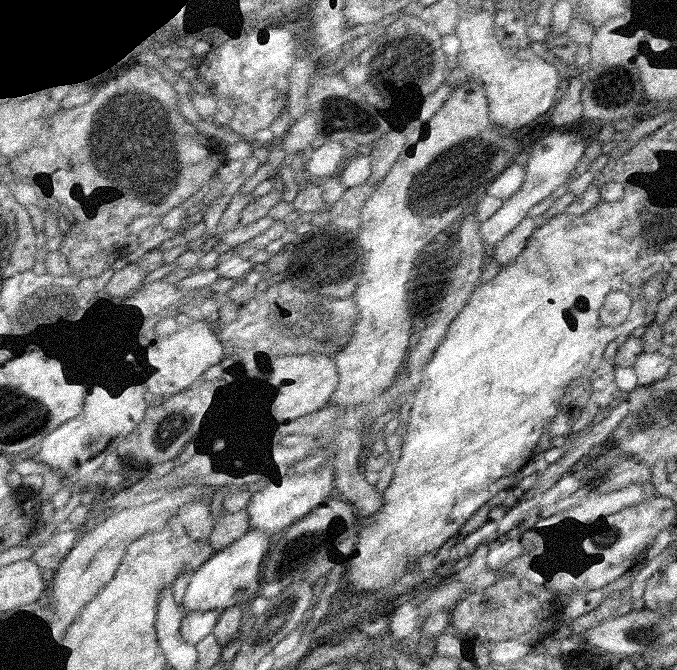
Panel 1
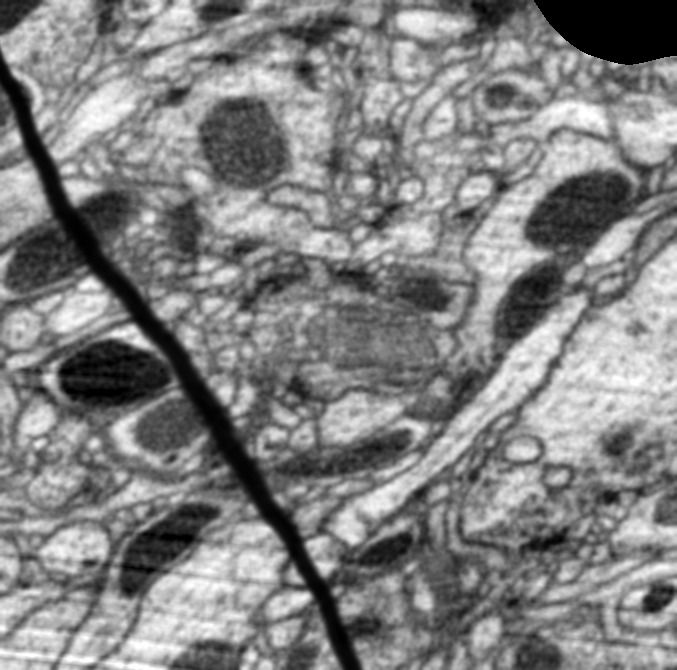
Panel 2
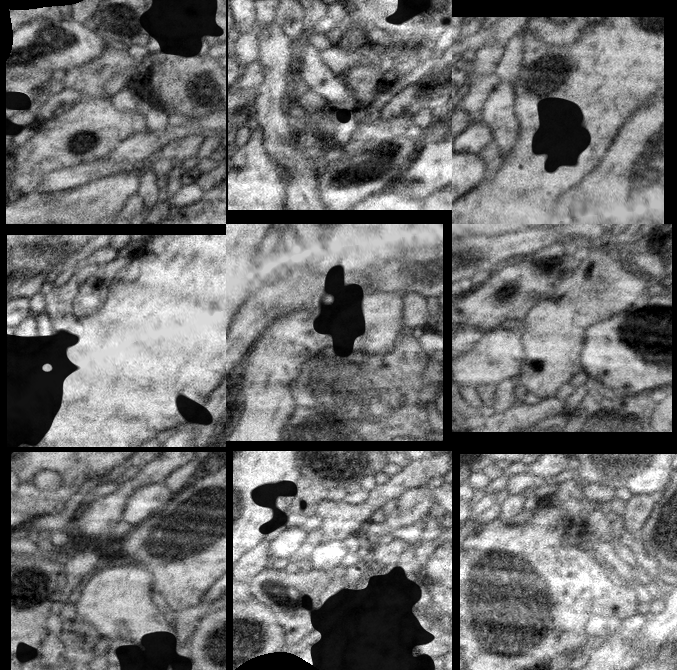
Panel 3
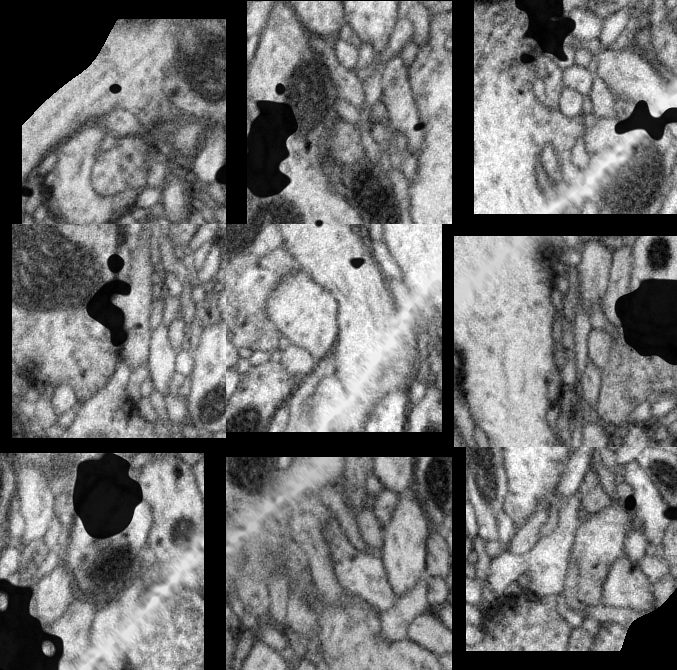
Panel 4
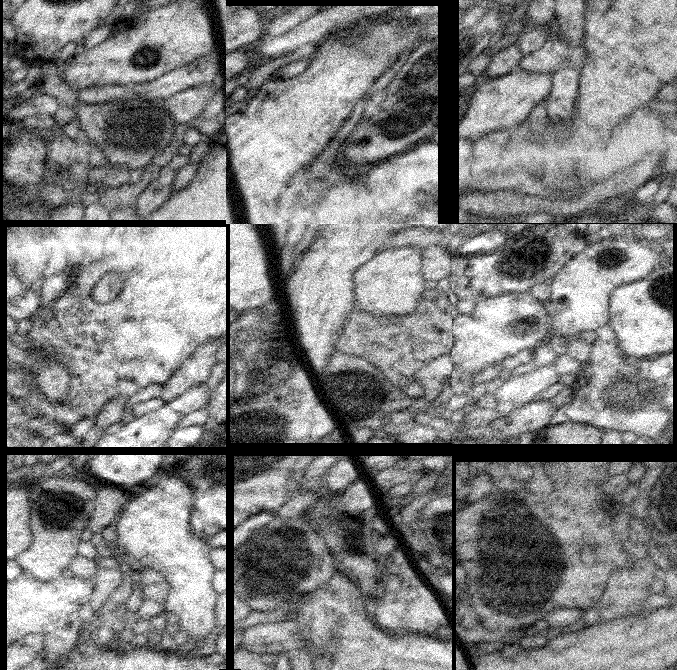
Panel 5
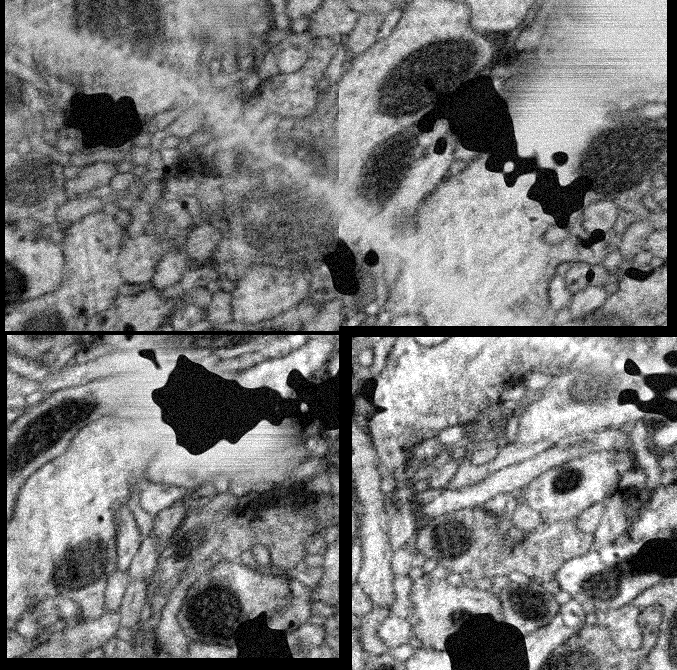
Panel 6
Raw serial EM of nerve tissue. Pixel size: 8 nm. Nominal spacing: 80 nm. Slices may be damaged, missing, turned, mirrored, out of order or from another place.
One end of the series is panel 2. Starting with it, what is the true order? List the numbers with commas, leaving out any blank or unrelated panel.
2, 6, 3, 1, 5, 4

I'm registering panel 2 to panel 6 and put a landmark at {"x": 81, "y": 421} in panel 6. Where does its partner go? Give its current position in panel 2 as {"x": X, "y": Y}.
{"x": 207, "y": 526}

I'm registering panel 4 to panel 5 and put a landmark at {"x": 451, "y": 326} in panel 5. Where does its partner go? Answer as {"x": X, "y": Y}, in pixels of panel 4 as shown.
{"x": 236, "y": 340}

